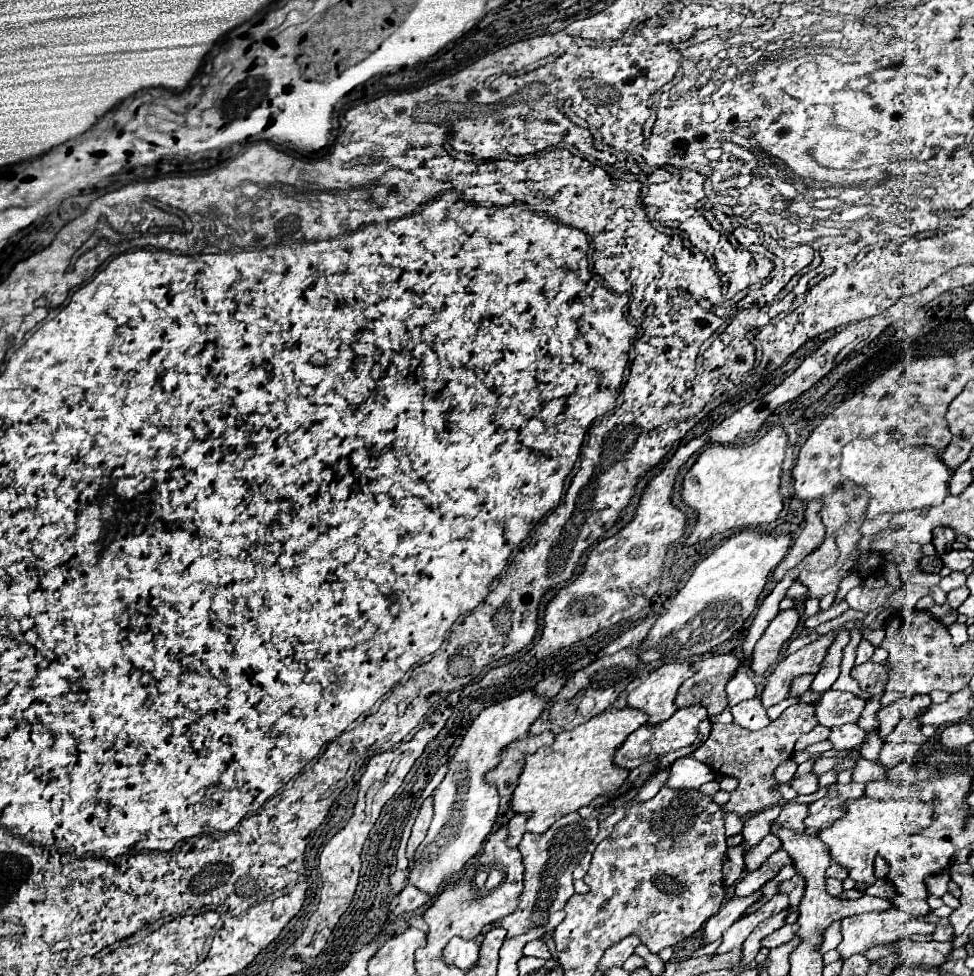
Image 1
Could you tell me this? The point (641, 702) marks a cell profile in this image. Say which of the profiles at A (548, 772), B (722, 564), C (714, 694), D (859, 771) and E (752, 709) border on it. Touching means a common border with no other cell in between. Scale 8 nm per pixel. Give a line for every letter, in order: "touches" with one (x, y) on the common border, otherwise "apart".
A: touches (640, 711)
B: touches (670, 661)
C: touches (681, 685)
D: apart
E: apart

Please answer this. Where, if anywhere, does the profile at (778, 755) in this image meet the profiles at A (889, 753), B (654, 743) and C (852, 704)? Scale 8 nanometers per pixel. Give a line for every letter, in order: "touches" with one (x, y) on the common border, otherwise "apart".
A: apart
B: touches (706, 740)
C: touches (816, 715)

